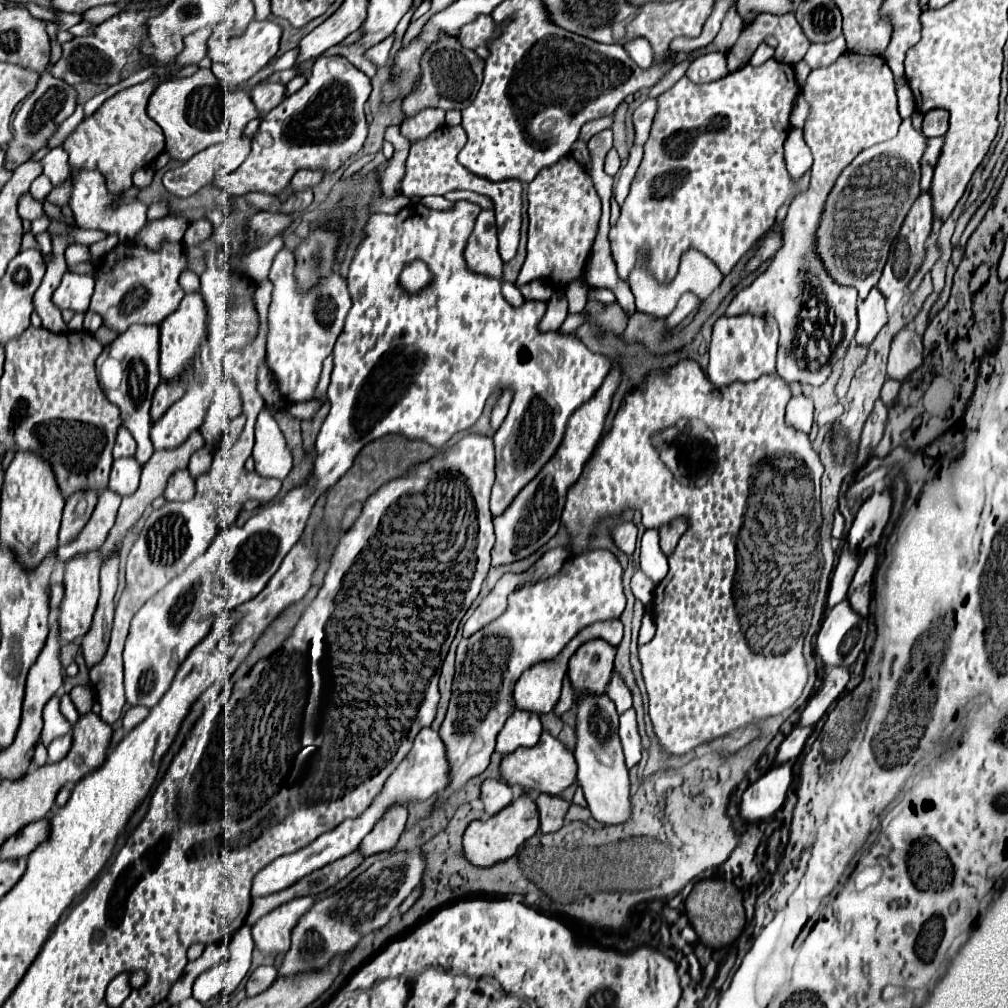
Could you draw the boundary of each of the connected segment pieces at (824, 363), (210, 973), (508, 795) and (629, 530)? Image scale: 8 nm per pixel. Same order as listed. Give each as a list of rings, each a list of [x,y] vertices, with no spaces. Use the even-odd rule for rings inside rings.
[[[845,51],[833,65],[823,69],[813,69],[801,89],[801,95],[809,103],[809,117],[803,125],[805,143],[809,145],[815,161],[811,167],[811,185],[805,193],[793,199],[789,205],[787,217],[783,219],[783,245],[773,257],[765,273],[761,273],[749,287],[741,289],[725,315],[743,315],[743,313],[769,313],[779,325],[779,353],[777,353],[777,373],[783,381],[799,381],[821,385],[831,373],[833,363],[845,355],[849,341],[855,337],[857,329],[857,291],[855,287],[839,285],[823,265],[817,253],[817,229],[823,215],[825,201],[841,175],[841,171],[865,149],[889,141],[897,135],[901,125],[901,115],[897,109],[897,91],[889,65],[881,55],[859,55]]]
[[[225,961],[203,971],[193,983],[193,997],[199,1001],[209,1001],[211,997],[221,995],[223,993],[223,971],[225,971]]]
[[[485,779],[481,783],[481,801],[487,815],[495,815],[499,809],[507,807],[513,799],[511,787],[503,779]]]
[[[623,523],[623,525],[615,527],[613,529],[613,539],[615,539],[615,543],[617,543],[617,547],[621,551],[631,555],[635,551],[635,543],[637,543],[637,527],[635,527],[635,523]]]

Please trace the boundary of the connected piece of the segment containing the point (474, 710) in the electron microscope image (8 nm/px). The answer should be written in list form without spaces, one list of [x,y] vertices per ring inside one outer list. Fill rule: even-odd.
[[[595,549],[581,555],[575,555],[567,559],[561,567],[561,571],[555,577],[549,577],[545,581],[537,581],[537,585],[525,585],[511,593],[507,611],[489,623],[487,627],[479,629],[471,637],[463,637],[457,647],[457,661],[455,661],[455,679],[453,679],[453,693],[447,707],[447,715],[443,719],[443,725],[439,729],[439,735],[447,749],[447,761],[449,761],[449,785],[443,789],[443,793],[435,801],[435,809],[439,809],[453,793],[457,793],[471,777],[481,775],[491,759],[491,753],[495,751],[495,737],[501,731],[507,717],[515,711],[513,703],[513,685],[519,679],[519,675],[535,665],[537,661],[545,661],[555,657],[579,629],[585,625],[591,625],[595,621],[613,619],[619,617],[625,609],[625,593],[621,585],[623,567],[609,549]]]

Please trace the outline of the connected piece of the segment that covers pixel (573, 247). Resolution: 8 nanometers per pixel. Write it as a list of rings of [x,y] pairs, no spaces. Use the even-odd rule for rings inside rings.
[[[567,153],[555,165],[543,169],[529,183],[527,199],[529,199],[527,255],[521,273],[517,277],[517,285],[521,287],[533,279],[545,279],[555,287],[561,287],[581,277],[601,217],[601,199],[595,191],[589,173],[571,153]]]

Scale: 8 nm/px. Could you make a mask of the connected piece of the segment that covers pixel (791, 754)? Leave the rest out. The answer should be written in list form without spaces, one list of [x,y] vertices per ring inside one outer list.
[[[795,727],[795,729],[785,737],[785,741],[779,745],[779,753],[777,753],[777,757],[775,757],[773,763],[775,763],[775,765],[783,765],[783,763],[787,763],[787,761],[793,761],[793,759],[801,753],[801,749],[803,749],[803,745],[805,745],[809,733],[811,733],[811,729]]]

